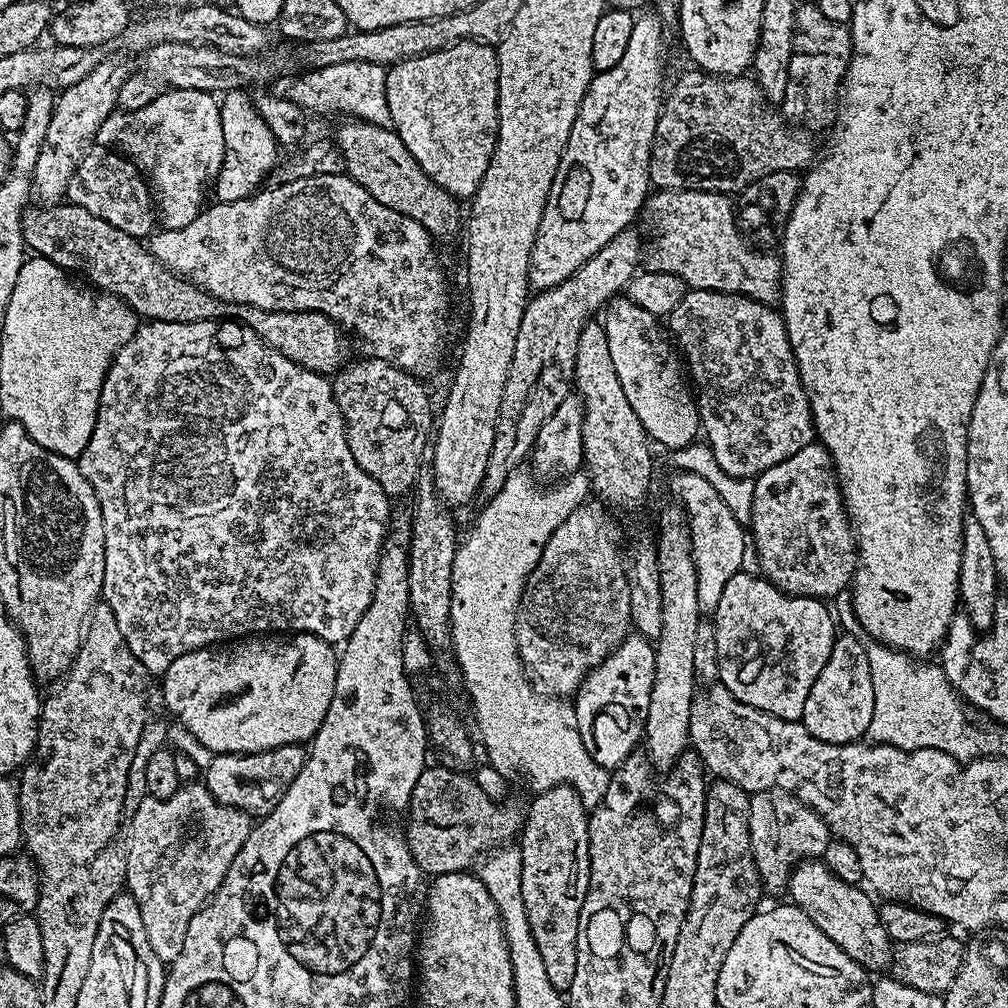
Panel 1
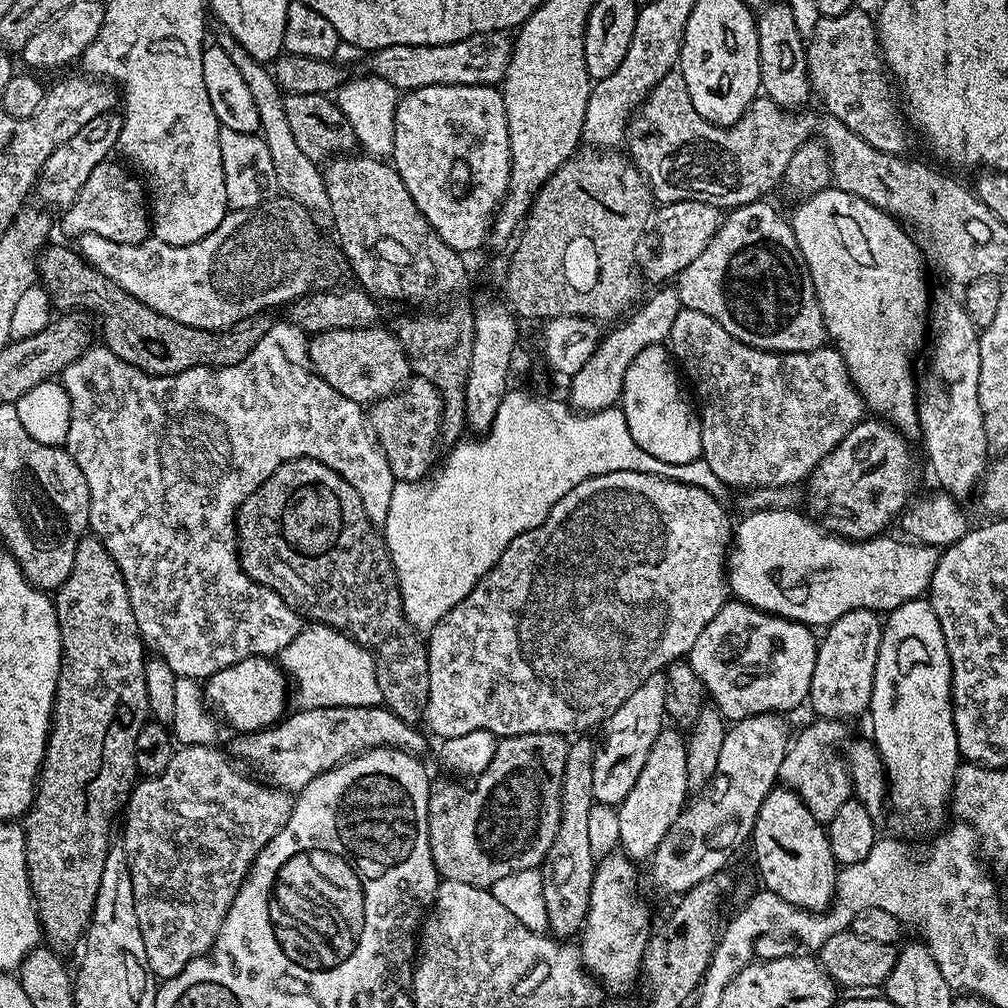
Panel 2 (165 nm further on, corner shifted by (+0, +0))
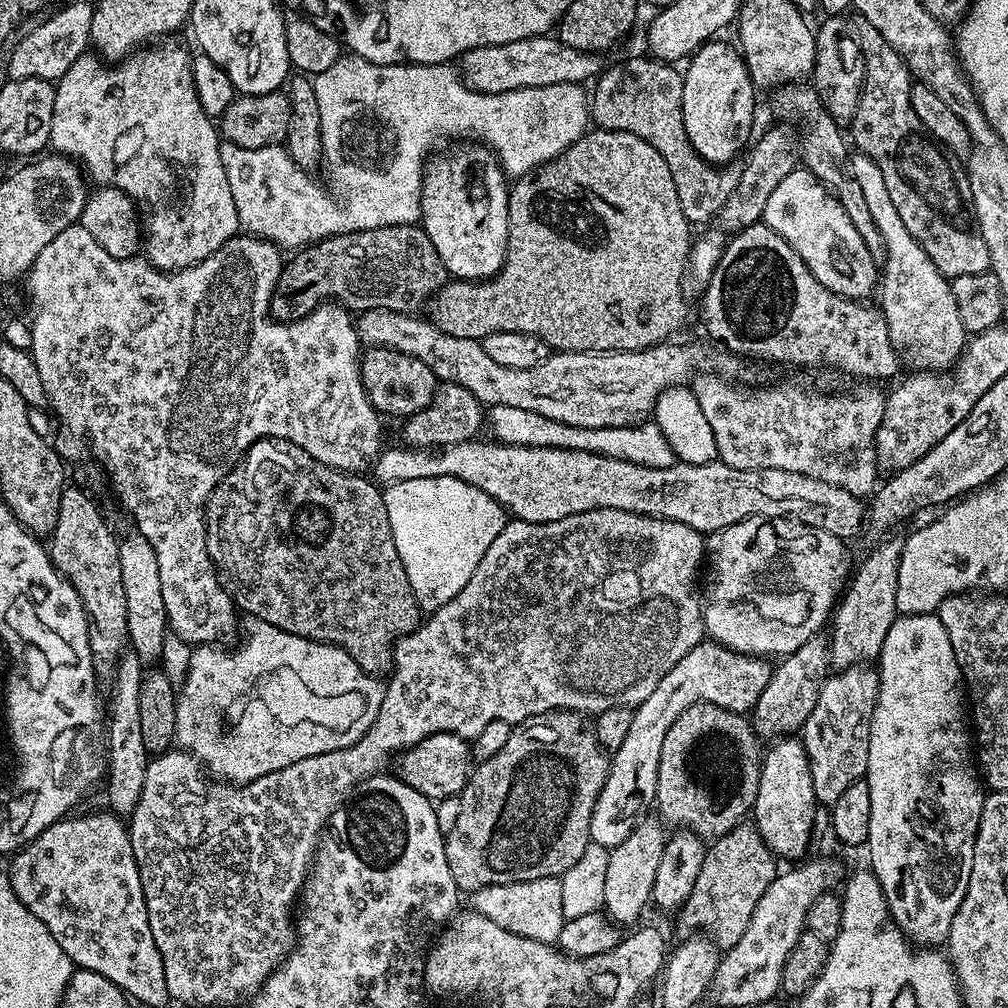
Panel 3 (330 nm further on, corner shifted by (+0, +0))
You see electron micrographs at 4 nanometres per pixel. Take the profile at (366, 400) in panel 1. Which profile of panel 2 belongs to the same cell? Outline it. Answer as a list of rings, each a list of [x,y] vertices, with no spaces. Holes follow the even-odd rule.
[[[413,375],[399,391],[383,397],[367,409],[370,431],[384,452],[397,481],[420,482],[429,475],[428,467],[436,456],[440,435],[440,392],[421,376]]]

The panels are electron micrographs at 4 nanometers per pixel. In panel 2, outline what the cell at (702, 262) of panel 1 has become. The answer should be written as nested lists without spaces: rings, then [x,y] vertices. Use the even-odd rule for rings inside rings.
[[[761,198],[731,209],[721,219],[720,228],[686,270],[674,277],[674,287],[683,307],[698,310],[706,318],[714,318],[726,334],[767,352],[809,352],[826,344],[824,319],[818,306],[816,291],[808,273],[802,250],[796,241],[791,223],[776,213],[772,204]]]

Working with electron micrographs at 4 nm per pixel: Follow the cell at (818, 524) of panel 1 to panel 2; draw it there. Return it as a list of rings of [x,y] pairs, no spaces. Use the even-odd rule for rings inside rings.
[[[865,418],[860,423],[850,430],[850,434],[846,434],[846,438],[842,438],[842,442],[838,442],[838,446],[834,450],[830,450],[830,454],[826,454],[826,458],[822,458],[822,462],[811,472],[806,479],[806,486],[808,486],[808,504],[821,516],[823,527],[827,531],[844,537],[845,540],[869,540],[875,536],[881,535],[885,531],[884,528],[888,523],[895,521],[897,517],[904,512],[906,505],[913,499],[912,491],[916,488],[916,475],[919,474],[920,468],[916,465],[916,460],[912,457],[912,452],[908,449],[905,433],[901,432],[899,428],[893,426],[887,419],[884,418]]]

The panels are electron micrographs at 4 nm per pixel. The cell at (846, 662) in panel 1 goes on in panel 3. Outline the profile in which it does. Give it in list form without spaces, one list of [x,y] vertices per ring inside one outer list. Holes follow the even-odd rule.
[[[885,538],[875,545],[876,548],[860,564],[860,569],[855,569],[850,583],[845,587],[834,609],[834,615],[830,620],[830,643],[828,646],[828,658],[833,669],[854,668],[867,665],[879,657],[882,650],[882,642],[886,642],[886,630],[896,621],[896,583],[898,582],[898,566],[900,555],[904,549],[904,540],[892,540]]]

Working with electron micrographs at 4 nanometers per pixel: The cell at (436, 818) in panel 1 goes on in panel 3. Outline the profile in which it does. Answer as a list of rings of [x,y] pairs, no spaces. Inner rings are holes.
[[[547,712],[538,720],[539,722],[528,722],[523,726],[513,727],[502,750],[489,760],[479,761],[472,775],[468,777],[468,784],[461,795],[462,814],[444,838],[446,862],[450,862],[450,874],[454,874],[454,882],[461,893],[471,894],[479,888],[489,888],[491,884],[517,884],[547,876],[559,878],[566,870],[570,870],[570,866],[574,866],[574,862],[578,862],[578,858],[582,858],[582,850],[586,850],[590,843],[590,818],[594,814],[594,802],[598,802],[598,794],[608,777],[609,753],[601,748],[593,721],[587,715],[579,712]]]

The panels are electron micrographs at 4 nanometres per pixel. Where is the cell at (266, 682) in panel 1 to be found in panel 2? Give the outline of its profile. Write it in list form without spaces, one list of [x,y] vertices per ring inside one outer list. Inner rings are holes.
[[[251,656],[234,666],[218,670],[207,677],[203,691],[211,711],[230,727],[236,728],[232,730],[244,734],[272,727],[285,715],[284,703],[290,700],[290,684],[284,669],[275,659],[266,656]]]

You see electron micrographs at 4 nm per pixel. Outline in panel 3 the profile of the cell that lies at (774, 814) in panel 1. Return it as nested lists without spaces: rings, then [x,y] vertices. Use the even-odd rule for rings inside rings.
[[[872,666],[842,668],[824,681],[818,702],[802,729],[810,778],[821,805],[830,806],[838,802],[838,797],[855,780],[865,779],[870,754],[870,722],[879,689],[880,674]]]

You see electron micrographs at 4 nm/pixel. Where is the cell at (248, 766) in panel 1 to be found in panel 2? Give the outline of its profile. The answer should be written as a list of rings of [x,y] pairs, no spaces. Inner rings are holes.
[[[350,702],[346,706],[330,706],[329,708],[300,708],[296,713],[285,715],[282,722],[277,722],[270,728],[261,728],[258,732],[236,734],[229,742],[227,751],[237,761],[245,760],[251,771],[257,777],[263,778],[271,787],[282,788],[289,794],[298,794],[318,774],[328,772],[350,756],[359,756],[371,748],[401,748],[404,752],[423,753],[425,733],[415,724],[407,724],[398,714],[394,714],[386,706],[375,708],[372,704],[356,704]]]

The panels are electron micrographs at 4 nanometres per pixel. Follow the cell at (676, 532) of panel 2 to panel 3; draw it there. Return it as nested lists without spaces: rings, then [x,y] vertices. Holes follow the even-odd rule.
[[[594,508],[582,514],[558,518],[556,522],[541,524],[509,519],[498,534],[498,538],[490,542],[486,554],[482,554],[482,562],[478,562],[474,574],[470,574],[470,582],[462,586],[459,594],[450,598],[450,602],[446,602],[441,608],[435,609],[429,615],[432,617],[429,620],[427,617],[415,632],[411,632],[409,636],[401,636],[396,641],[392,650],[394,665],[392,681],[387,681],[378,718],[354,746],[314,754],[310,758],[302,758],[302,762],[287,764],[282,770],[274,770],[270,774],[253,775],[249,784],[237,786],[226,782],[221,784],[222,786],[214,787],[213,790],[211,790],[213,781],[189,753],[183,750],[169,750],[163,754],[153,755],[146,766],[146,782],[142,782],[138,806],[130,818],[130,835],[142,882],[142,894],[146,898],[150,934],[154,934],[154,942],[158,942],[158,954],[162,954],[162,970],[166,970],[166,990],[169,997],[180,1004],[236,1004],[240,999],[243,1001],[253,990],[259,989],[260,985],[284,963],[286,949],[290,944],[290,936],[288,940],[287,934],[284,933],[284,927],[287,924],[289,927],[290,924],[288,911],[291,908],[293,911],[301,895],[304,881],[310,872],[309,864],[314,856],[313,841],[296,840],[292,848],[288,848],[288,827],[323,829],[337,805],[364,777],[372,775],[370,769],[376,768],[376,760],[380,760],[380,748],[388,748],[392,754],[399,754],[405,748],[412,748],[418,742],[422,742],[422,738],[426,738],[430,733],[439,732],[475,738],[495,719],[504,719],[511,726],[520,726],[547,712],[598,714],[614,706],[641,704],[654,690],[654,686],[658,686],[658,682],[666,678],[670,669],[689,650],[705,639],[702,596],[701,593],[696,593],[696,567],[699,564],[703,565],[705,560],[706,540],[702,533],[682,522],[664,520],[661,516],[647,516],[622,508]]]

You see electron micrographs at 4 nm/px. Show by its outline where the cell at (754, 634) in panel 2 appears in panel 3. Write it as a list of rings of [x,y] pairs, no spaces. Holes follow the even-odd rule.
[[[701,642],[689,650],[670,669],[666,678],[662,678],[662,682],[658,682],[658,686],[654,686],[654,690],[649,696],[641,704],[635,705],[626,739],[622,741],[620,748],[611,753],[608,777],[598,794],[598,802],[594,802],[594,814],[590,818],[591,843],[601,844],[603,848],[609,850],[618,847],[622,842],[626,842],[626,838],[630,838],[633,827],[639,824],[647,813],[644,811],[648,807],[650,809],[653,807],[656,799],[656,783],[658,782],[658,758],[662,754],[662,738],[665,728],[672,725],[674,718],[678,718],[678,714],[682,710],[695,704],[713,704],[731,712],[751,713],[752,709],[756,707],[762,690],[766,690],[772,677],[773,665],[768,663],[767,659],[747,656],[741,652],[724,648],[715,642]]]

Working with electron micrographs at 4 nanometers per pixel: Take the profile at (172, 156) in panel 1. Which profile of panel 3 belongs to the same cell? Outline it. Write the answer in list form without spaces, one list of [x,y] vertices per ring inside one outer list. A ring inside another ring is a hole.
[[[168,38],[165,39],[159,46],[145,47],[143,50],[137,51],[135,54],[129,54],[125,56],[124,59],[119,61],[119,63],[117,63],[115,66],[109,66],[103,59],[101,59],[99,55],[96,54],[85,54],[79,56],[78,59],[76,59],[74,62],[74,66],[70,66],[70,70],[66,70],[66,74],[64,75],[63,80],[55,81],[56,93],[54,94],[54,122],[50,122],[51,147],[55,149],[59,155],[69,157],[79,162],[82,165],[83,171],[86,173],[87,179],[91,181],[91,183],[93,180],[93,185],[117,188],[118,190],[125,192],[129,198],[137,202],[143,202],[143,200],[152,200],[152,204],[146,205],[145,208],[143,205],[142,208],[142,252],[148,263],[153,264],[154,267],[160,269],[161,272],[176,272],[180,268],[185,268],[186,266],[194,266],[198,262],[202,262],[202,258],[206,258],[210,254],[214,254],[219,248],[224,246],[224,243],[229,240],[231,236],[237,235],[237,233],[241,231],[240,219],[238,218],[238,210],[234,206],[234,194],[230,194],[230,182],[226,178],[226,166],[222,166],[222,162],[219,160],[222,137],[218,131],[217,125],[214,123],[213,117],[207,116],[202,110],[202,106],[198,102],[198,94],[194,90],[194,74],[192,73],[193,53],[191,51],[187,52],[187,50],[184,49],[182,45],[175,44],[174,41],[175,39]]]

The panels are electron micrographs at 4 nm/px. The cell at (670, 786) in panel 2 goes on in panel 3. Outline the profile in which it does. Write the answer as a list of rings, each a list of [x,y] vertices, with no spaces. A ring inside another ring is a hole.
[[[641,819],[640,823],[633,827],[630,838],[626,838],[626,842],[622,842],[618,847],[611,849],[608,854],[603,911],[617,925],[632,923],[635,925],[640,911],[646,906],[649,907],[652,899],[654,874],[658,874],[658,861],[662,858],[666,832],[663,832],[665,829],[659,819],[648,819]]]

